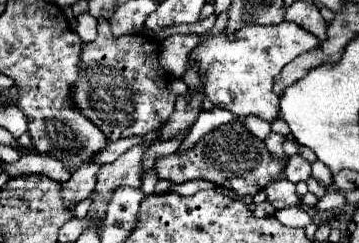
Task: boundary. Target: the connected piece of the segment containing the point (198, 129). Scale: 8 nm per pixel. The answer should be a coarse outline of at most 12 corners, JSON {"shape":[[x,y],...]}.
{"shape":[[213,107],[199,119],[177,151],[195,147],[203,135],[235,119],[231,111]]}

